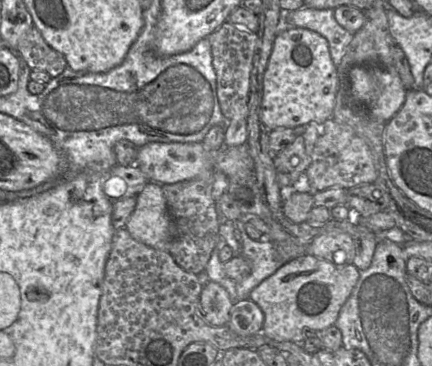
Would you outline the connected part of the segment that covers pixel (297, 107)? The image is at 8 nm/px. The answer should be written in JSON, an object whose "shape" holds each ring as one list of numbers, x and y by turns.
{"shape":[[290,27,276,35,263,75,260,120,269,130,294,129,332,118,338,91,338,72,327,40,305,28]]}

